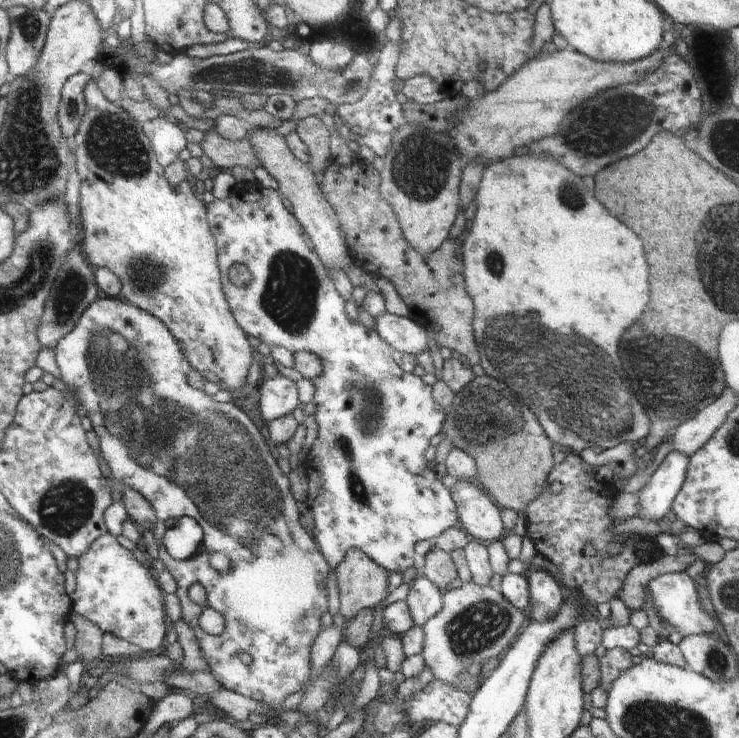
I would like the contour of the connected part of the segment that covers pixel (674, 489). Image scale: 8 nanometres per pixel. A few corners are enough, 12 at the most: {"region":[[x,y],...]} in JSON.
{"region":[[665,456],[639,490],[641,518],[658,521],[688,478],[690,456]]}

